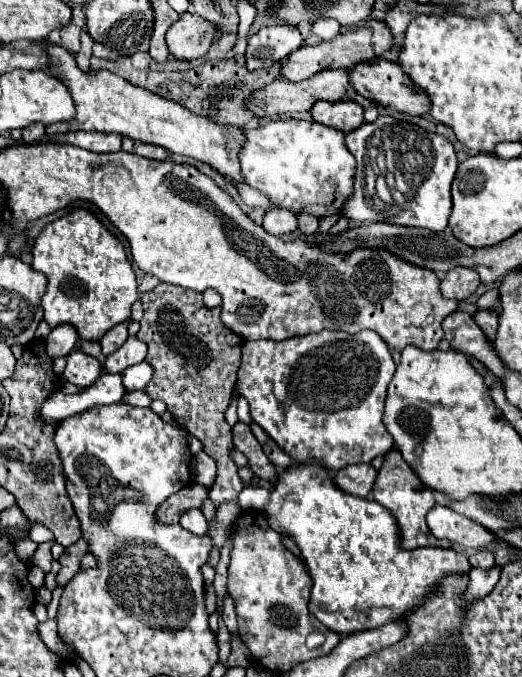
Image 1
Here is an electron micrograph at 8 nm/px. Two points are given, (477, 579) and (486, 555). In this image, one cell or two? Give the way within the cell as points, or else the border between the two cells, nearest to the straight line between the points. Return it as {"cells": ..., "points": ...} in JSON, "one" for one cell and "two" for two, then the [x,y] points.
{"cells":"two","points":[[471,569],[481,568],[487,570],[493,568],[495,565]]}

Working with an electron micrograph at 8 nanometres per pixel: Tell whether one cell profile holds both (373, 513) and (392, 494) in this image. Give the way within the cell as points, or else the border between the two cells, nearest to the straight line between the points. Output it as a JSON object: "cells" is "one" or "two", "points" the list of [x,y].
{"cells":"two","points":[[370,497],[373,501],[387,508],[388,512],[394,517],[394,520],[396,520],[400,535],[400,546],[404,550],[421,547],[451,548]]}

